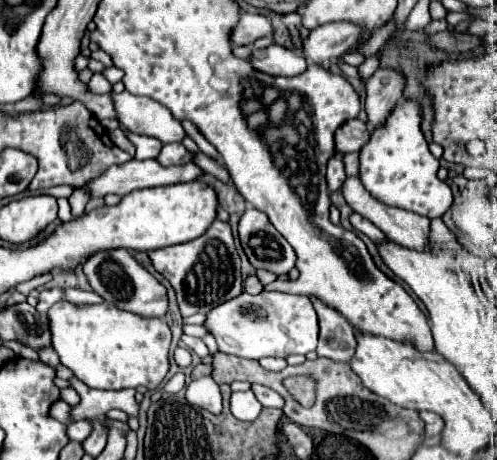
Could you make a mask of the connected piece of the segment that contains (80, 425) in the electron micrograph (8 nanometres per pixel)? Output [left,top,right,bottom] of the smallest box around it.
[67,420,93,442]

